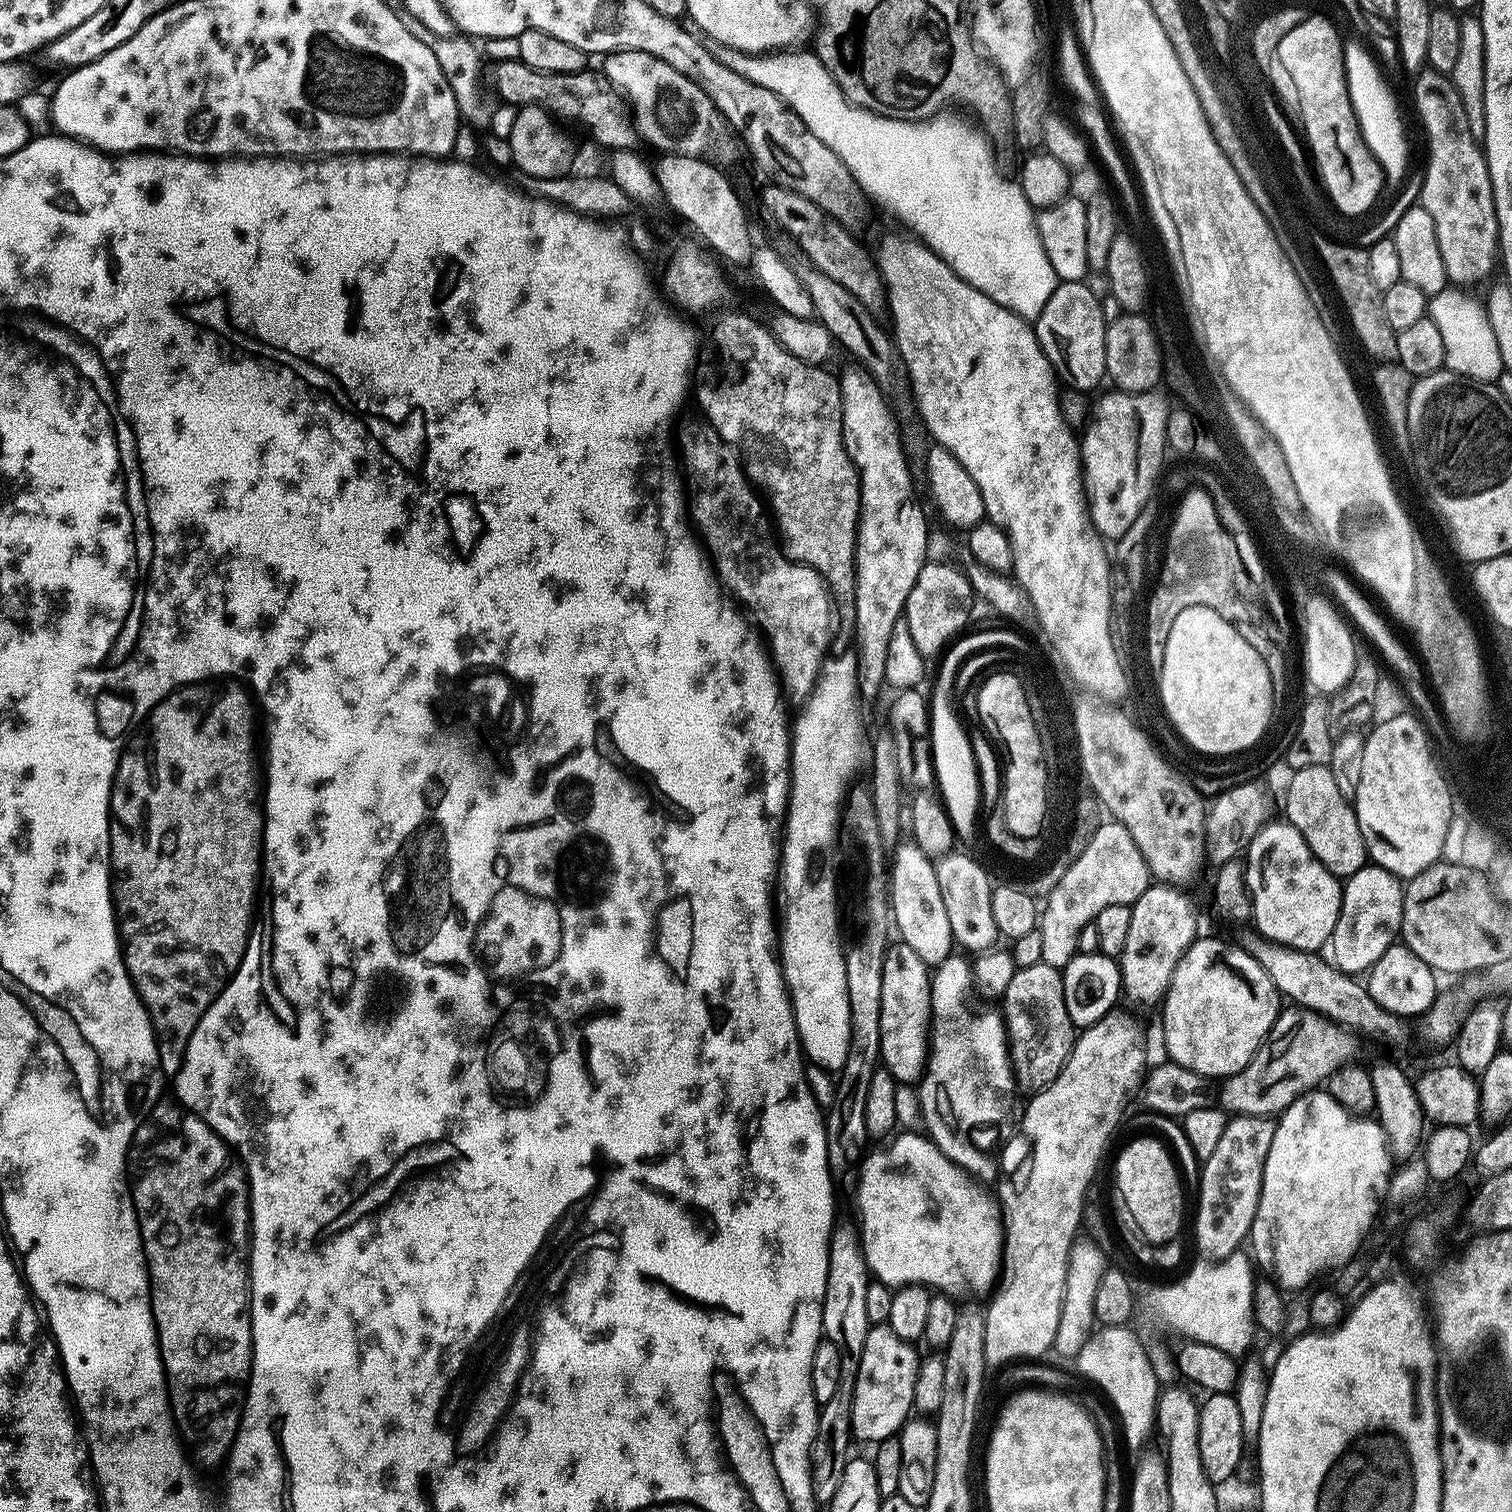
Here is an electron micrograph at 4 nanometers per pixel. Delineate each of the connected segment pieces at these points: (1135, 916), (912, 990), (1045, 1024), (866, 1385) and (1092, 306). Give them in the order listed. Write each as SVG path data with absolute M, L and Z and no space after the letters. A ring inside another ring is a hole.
M1156 882L1131 904L1130 931L1118 963L1123 991L1136 1000L1163 1001L1177 962L1197 939L1196 918L1187 898L1179 892L1175 887Z
M896 942L891 945L884 953L884 965L882 966L882 986L881 986L881 1044L880 1057L883 1067L888 1067L888 1072L893 1076L893 1081L899 1082L904 1086L915 1085L915 1080L925 1075L926 1065L928 1063L928 1053L930 1051L930 1021L932 1019L932 982L930 979L930 968L922 962L922 958L918 958L918 954L914 954L914 950L910 950L910 946L906 946L903 942Z
M1043 962L1017 968L1006 986L1002 1003L1008 1059L1015 1083L1019 1087L1021 1084L1028 1094L1035 1094L1058 1078L1074 1043L1074 1025L1070 1022L1070 1014L1066 1014L1061 969L1052 968Z
M887 1324L869 1327L866 1350L858 1357L854 1371L856 1389L852 1392L852 1434L857 1441L891 1440L904 1427L914 1408L914 1386L918 1359L909 1341L903 1340Z
M1065 280L1057 283L1054 294L1034 321L1036 337L1052 363L1057 377L1074 390L1078 384L1092 384L1096 376L1105 379L1100 371L1100 360L1106 362L1106 319L1096 296L1080 280Z

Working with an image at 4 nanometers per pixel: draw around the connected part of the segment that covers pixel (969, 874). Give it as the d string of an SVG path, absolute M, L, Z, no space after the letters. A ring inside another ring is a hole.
M959 850L941 857L935 865L938 878L938 890L942 890L942 903L946 906L946 918L950 922L952 939L957 945L965 948L965 953L987 954L997 947L996 940L1001 939L1000 932L994 926L994 914L990 911L990 898L992 897L993 881L988 881L988 872L972 856L963 856Z

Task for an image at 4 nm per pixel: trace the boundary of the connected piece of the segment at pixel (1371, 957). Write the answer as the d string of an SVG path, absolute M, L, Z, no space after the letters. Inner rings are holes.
M1365 864L1343 885L1339 920L1332 932L1332 962L1351 976L1369 971L1378 958L1394 943L1400 933L1404 909L1404 884L1393 872Z

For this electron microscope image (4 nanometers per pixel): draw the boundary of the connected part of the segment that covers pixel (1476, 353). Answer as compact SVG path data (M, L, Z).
M1445 286L1430 300L1430 318L1442 333L1442 346L1446 346L1444 368L1477 382L1499 381L1505 369L1498 341L1491 329L1488 309L1464 292L1467 291L1460 286Z

